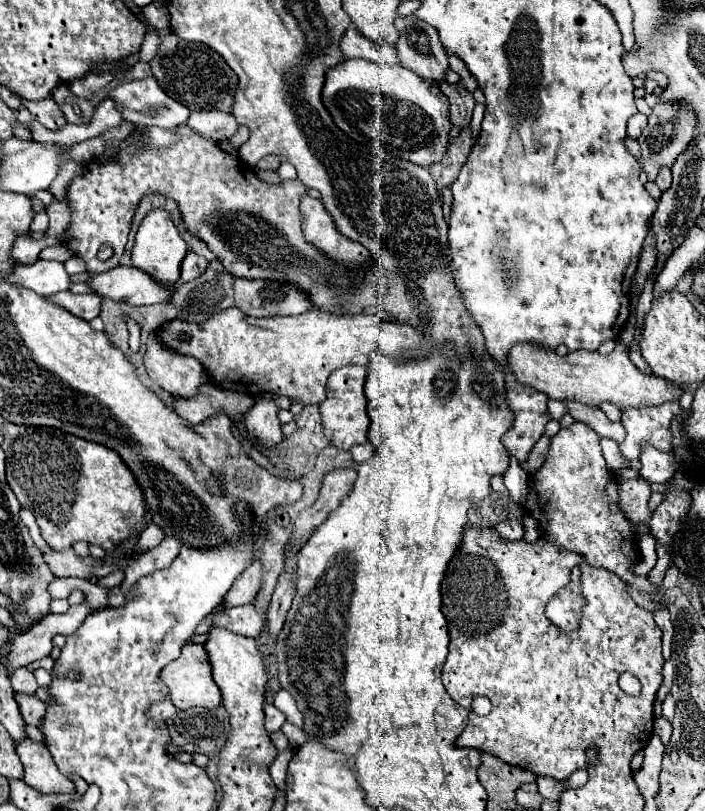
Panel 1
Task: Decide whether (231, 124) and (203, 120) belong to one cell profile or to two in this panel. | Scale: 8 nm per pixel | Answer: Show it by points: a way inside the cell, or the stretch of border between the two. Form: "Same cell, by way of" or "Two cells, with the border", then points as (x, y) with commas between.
Same cell, by way of (218, 119)

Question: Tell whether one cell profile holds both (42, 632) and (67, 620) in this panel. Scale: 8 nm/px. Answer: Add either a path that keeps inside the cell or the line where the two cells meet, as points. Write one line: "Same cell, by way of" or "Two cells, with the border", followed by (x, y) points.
Same cell, by way of (53, 624)

